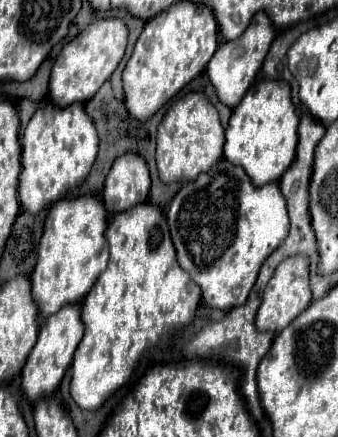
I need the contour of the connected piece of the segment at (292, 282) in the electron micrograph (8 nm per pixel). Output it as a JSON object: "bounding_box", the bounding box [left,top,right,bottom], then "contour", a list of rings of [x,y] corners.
{"bounding_box":[256,255,312,333],"contour":[[[294,255],[290,259],[284,259],[270,283],[264,289],[262,295],[262,305],[258,309],[256,315],[256,327],[260,331],[274,331],[280,333],[282,329],[286,329],[306,307],[308,303],[312,303],[312,289],[310,289],[310,259],[306,259],[306,255]]]}

